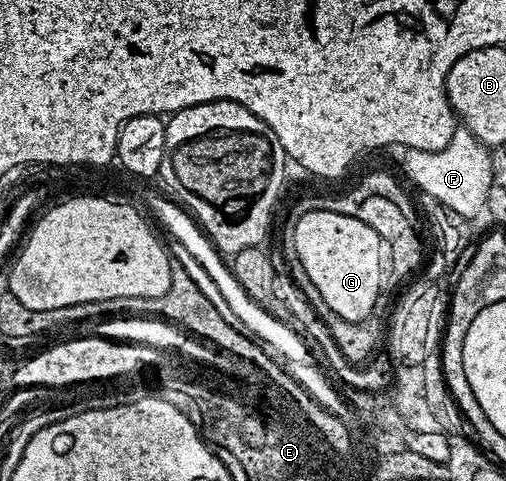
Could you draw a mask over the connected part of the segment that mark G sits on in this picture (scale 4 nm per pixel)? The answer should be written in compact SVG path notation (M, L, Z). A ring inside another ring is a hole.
M314 210L298 219L294 227L294 243L291 248L296 252L304 273L310 284L316 288L316 293L323 305L330 307L334 315L344 321L364 323L376 309L376 300L380 297L380 249L382 253L382 238L366 223L350 214L335 214L334 211Z

